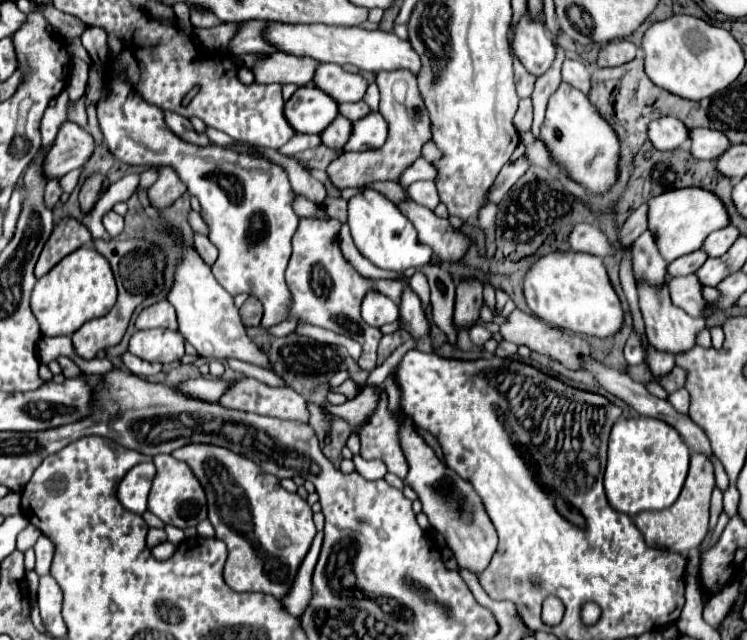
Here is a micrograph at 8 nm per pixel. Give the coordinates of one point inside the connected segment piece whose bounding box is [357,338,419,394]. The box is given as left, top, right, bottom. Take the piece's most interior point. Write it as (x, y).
(377, 377)

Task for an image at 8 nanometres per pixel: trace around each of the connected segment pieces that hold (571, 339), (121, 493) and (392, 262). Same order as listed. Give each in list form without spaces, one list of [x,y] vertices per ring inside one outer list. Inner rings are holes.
[[[514,309],[500,325],[500,335],[516,345],[528,345],[532,351],[548,355],[570,369],[578,369],[578,355],[582,353],[580,337],[564,333],[534,315]]]
[[[140,463],[124,475],[124,479],[118,485],[118,501],[126,511],[142,515],[147,510],[152,477],[154,463]]]
[[[364,189],[348,201],[348,227],[358,251],[376,267],[388,271],[404,271],[430,263],[432,251],[418,241],[416,229],[406,215],[380,191]]]

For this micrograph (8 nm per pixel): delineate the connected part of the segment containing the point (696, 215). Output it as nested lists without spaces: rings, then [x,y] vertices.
[[[684,187],[684,189],[672,189],[664,191],[658,197],[652,197],[648,201],[650,207],[650,223],[648,229],[654,233],[660,255],[670,263],[682,255],[688,255],[704,245],[704,239],[730,223],[728,211],[720,197],[712,191],[706,191],[702,187]]]

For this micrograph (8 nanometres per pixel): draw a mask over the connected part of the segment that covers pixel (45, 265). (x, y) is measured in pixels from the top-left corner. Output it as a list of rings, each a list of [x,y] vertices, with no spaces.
[[[64,217],[50,233],[50,239],[46,241],[40,259],[36,263],[36,277],[46,275],[62,257],[76,251],[78,247],[90,245],[92,235],[90,231],[74,217]]]

